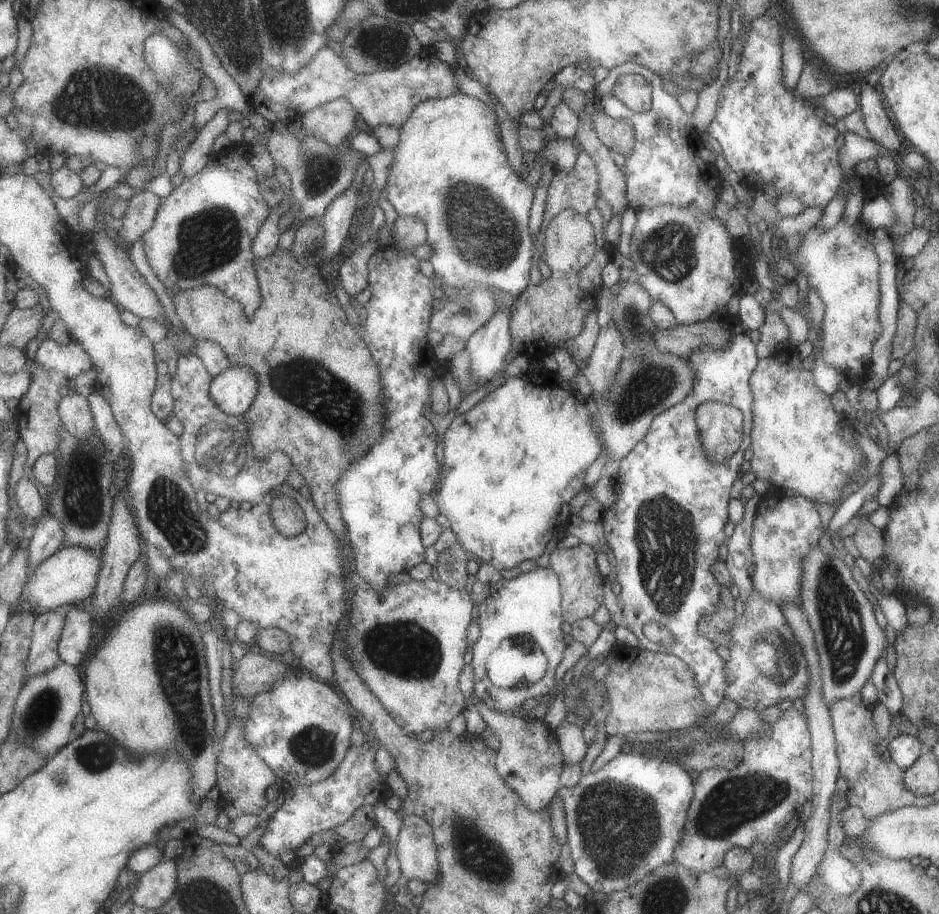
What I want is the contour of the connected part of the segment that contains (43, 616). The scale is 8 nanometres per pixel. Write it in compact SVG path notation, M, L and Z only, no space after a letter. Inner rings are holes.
M63 605L40 614L35 614L34 640L28 660L28 678L46 673L58 667L64 660L60 655L60 640L66 627L66 616L73 605Z

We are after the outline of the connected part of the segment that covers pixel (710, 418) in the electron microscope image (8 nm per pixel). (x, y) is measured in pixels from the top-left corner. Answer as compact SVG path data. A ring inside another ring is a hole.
M705 401L694 417L702 451L711 463L724 463L742 448L742 412L738 408Z

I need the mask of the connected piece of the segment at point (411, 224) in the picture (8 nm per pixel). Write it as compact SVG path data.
M413 215L399 216L393 223L393 234L398 249L413 251L417 246L428 243L427 224Z

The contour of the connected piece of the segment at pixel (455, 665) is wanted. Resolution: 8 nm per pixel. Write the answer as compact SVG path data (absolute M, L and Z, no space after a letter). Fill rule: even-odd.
M435 576L424 581L413 579L409 583L386 589L376 589L367 581L359 579L357 585L354 610L347 628L346 649L357 671L406 733L418 736L425 730L437 733L447 730L449 724L465 710L468 702L459 688L459 678L467 664L467 648L472 646L467 638L475 608L471 594L467 590L451 588Z

